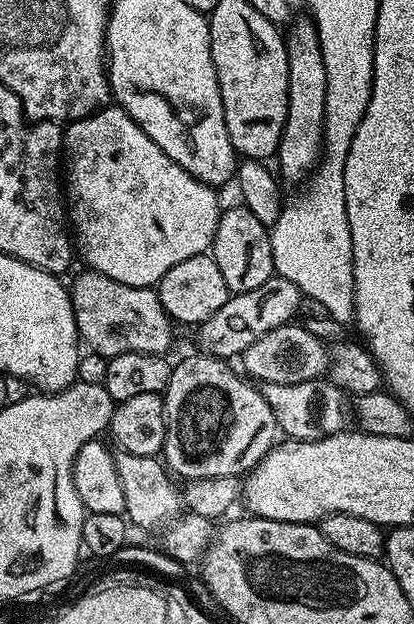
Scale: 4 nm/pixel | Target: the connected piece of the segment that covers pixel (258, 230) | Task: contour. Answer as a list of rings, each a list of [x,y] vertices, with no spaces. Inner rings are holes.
[[[244,206],[226,207],[218,219],[218,228],[214,234],[212,254],[216,265],[220,265],[220,274],[224,276],[224,285],[228,285],[231,293],[239,295],[248,293],[248,289],[256,289],[264,285],[274,274],[272,261],[272,245],[267,227]]]

